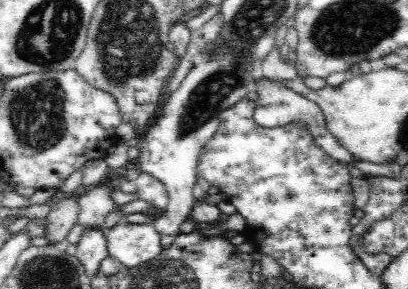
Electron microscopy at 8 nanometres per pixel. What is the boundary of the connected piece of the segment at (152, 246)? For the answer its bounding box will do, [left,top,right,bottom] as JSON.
[105,221,162,267]

